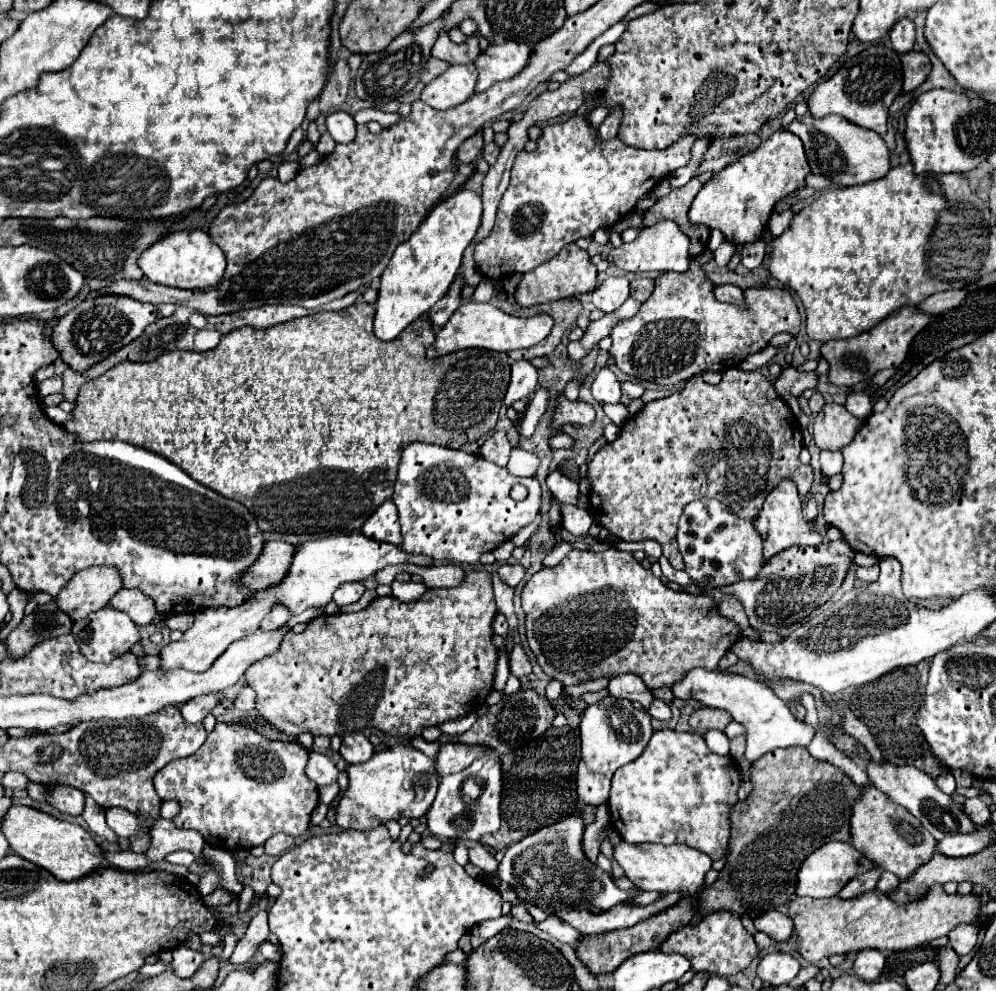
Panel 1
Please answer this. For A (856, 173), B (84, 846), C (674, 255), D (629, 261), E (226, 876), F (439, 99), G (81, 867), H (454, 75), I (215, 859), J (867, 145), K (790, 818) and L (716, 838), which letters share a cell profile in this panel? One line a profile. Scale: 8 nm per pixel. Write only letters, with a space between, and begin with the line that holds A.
A J
B G
C D
E I
F H
K
L

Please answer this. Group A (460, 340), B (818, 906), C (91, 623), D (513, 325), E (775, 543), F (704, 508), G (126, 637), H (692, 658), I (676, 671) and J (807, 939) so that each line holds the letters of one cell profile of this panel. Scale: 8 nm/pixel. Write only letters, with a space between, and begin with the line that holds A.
A D
B J
C G
E
F
H I

